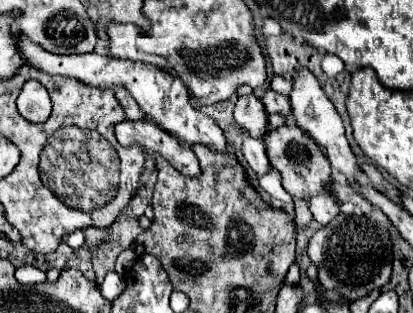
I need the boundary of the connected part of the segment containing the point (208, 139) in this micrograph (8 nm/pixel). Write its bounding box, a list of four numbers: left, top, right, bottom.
[16,34,226,152]

